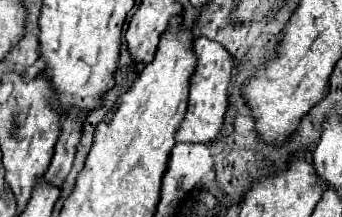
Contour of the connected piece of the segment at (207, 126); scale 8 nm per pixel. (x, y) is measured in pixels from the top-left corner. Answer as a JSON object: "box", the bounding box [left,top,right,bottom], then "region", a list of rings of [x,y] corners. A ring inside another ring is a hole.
{"box":[175,37,235,143],"region":[[[197,37],[195,53],[199,61],[197,61],[195,75],[191,77],[189,109],[187,109],[185,121],[181,123],[181,129],[175,135],[179,143],[209,143],[221,133],[225,113],[227,113],[227,87],[235,71],[235,57],[217,41],[211,41],[207,37]]]}

